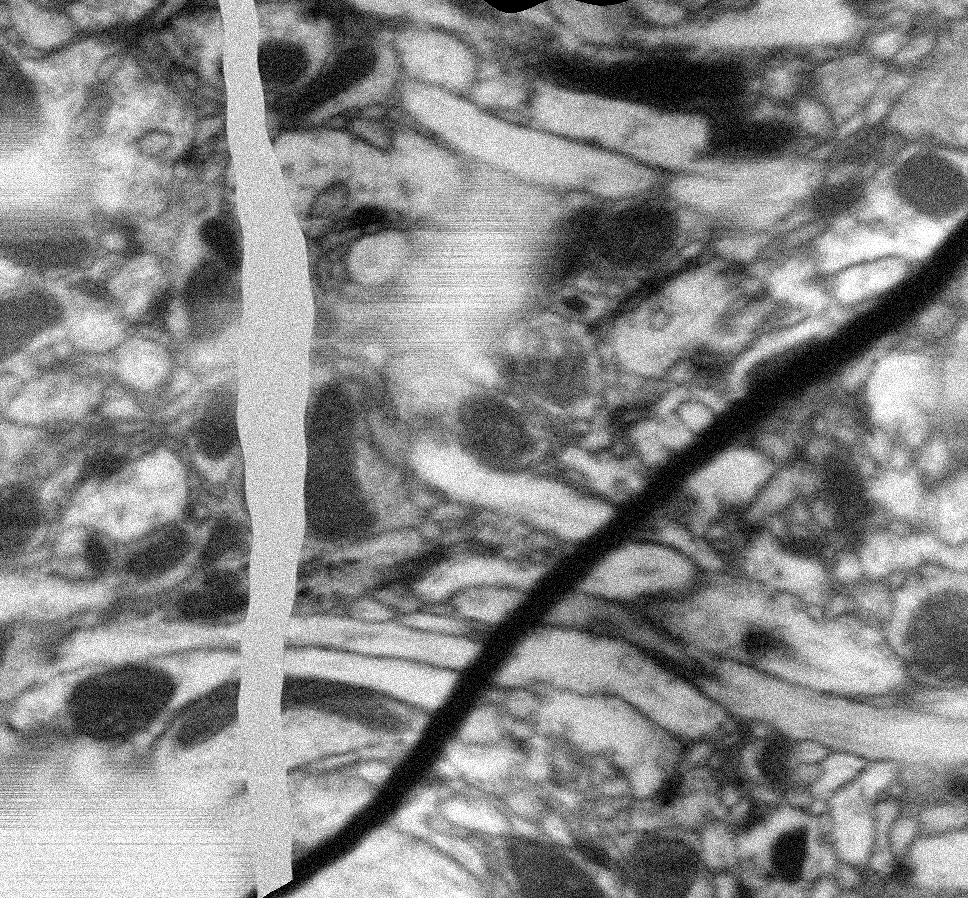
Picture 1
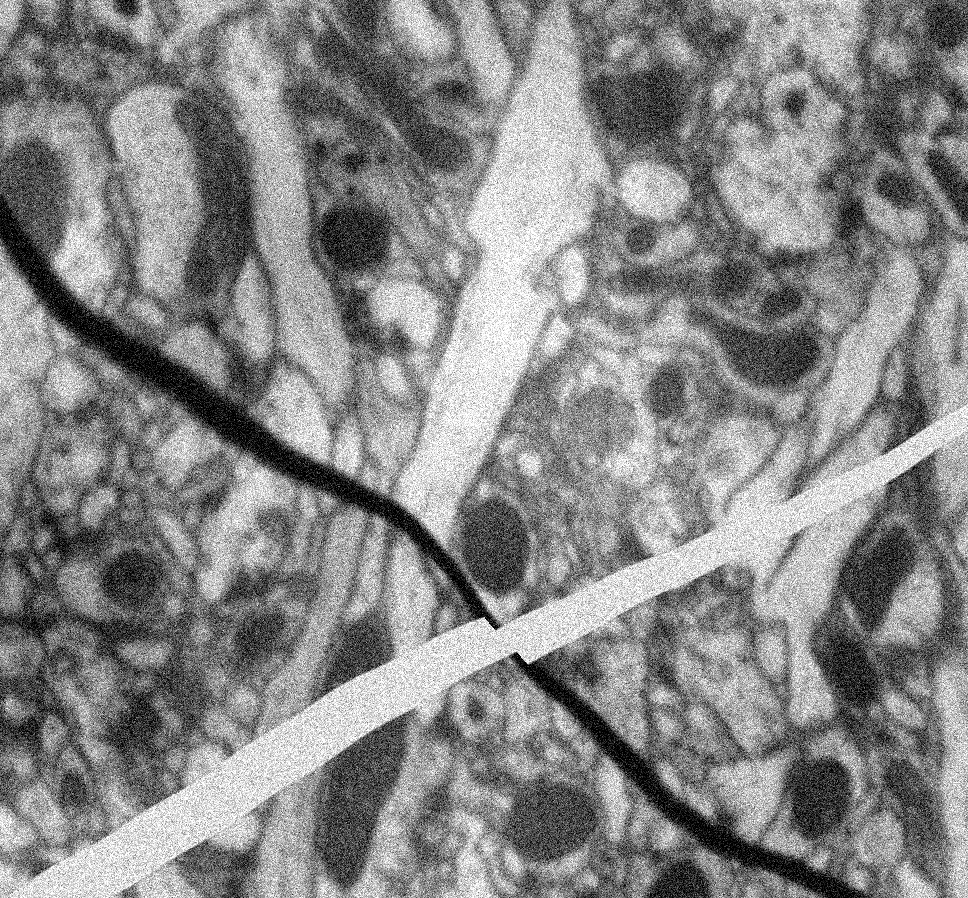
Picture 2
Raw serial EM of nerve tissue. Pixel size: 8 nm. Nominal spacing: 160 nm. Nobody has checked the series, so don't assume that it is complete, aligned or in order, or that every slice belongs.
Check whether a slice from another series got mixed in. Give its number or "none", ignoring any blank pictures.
none

